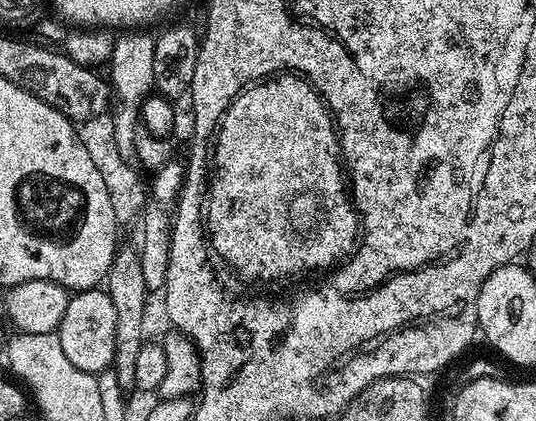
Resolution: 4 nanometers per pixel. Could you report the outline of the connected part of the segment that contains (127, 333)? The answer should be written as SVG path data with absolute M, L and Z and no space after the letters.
M133 246L118 248L113 256L111 269L106 275L105 289L108 291L115 305L116 313L116 341L115 357L113 358L113 370L119 379L119 387L124 392L130 392L135 386L135 369L137 365L137 355L142 349L145 336L145 309L147 307L147 297L149 290L146 287L143 270L138 250Z

